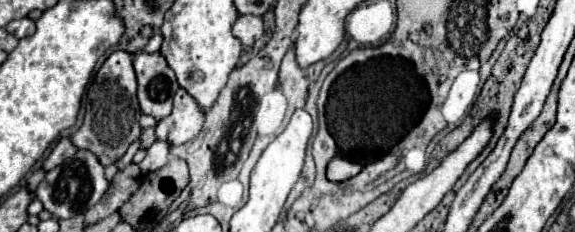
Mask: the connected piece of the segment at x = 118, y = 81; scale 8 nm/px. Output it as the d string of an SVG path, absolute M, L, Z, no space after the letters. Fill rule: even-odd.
M116 49L108 55L102 67L96 71L86 93L86 115L82 127L72 135L72 143L78 149L90 149L98 155L102 165L116 163L142 133L138 119L142 115L136 99L136 73L132 65L132 53Z

